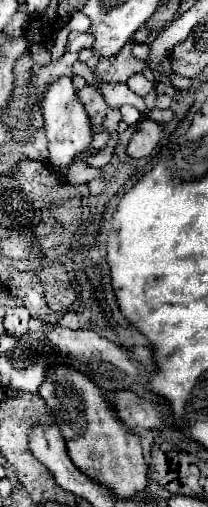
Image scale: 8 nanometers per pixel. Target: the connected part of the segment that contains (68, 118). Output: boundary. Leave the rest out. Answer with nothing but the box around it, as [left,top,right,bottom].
[42,78,92,166]

